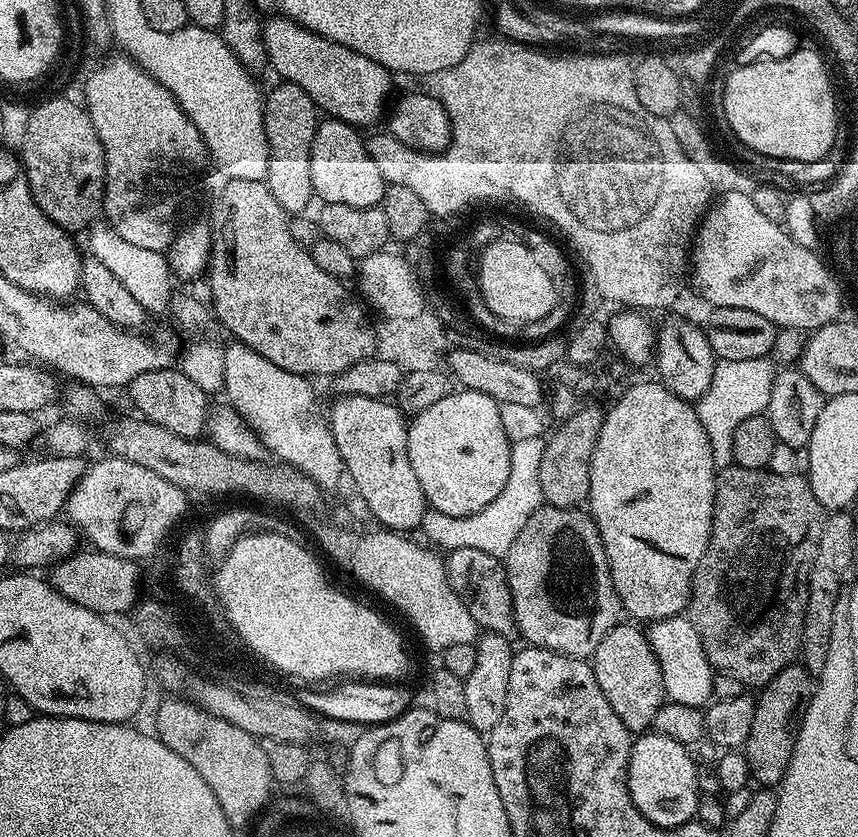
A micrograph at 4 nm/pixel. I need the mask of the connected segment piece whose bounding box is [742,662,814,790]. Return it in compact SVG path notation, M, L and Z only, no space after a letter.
M793 662L783 668L769 684L759 689L760 696L755 697L756 709L754 710L754 726L750 726L750 738L746 738L743 754L752 771L752 780L765 789L775 789L786 774L786 766L790 766L790 754L794 754L794 742L800 733L806 710L810 706L810 698L814 687L813 673L804 667L803 663Z

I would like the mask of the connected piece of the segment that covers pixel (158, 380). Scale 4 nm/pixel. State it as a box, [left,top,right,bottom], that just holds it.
[127,366,210,440]

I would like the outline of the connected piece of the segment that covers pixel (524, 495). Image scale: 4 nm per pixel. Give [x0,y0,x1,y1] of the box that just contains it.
[419,434,545,557]

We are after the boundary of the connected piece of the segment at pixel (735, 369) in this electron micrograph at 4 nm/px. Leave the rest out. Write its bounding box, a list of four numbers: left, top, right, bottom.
[694,358,778,469]

